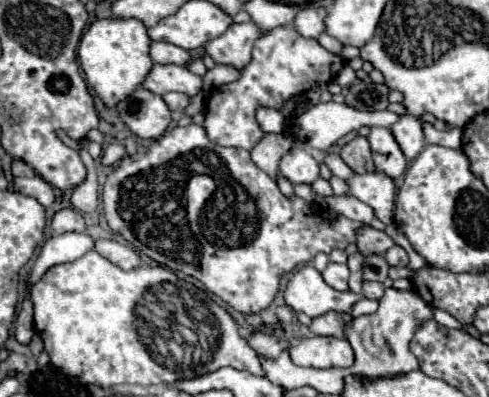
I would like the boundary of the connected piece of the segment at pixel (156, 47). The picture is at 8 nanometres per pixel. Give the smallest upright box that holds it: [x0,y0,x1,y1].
[150,41,190,65]

